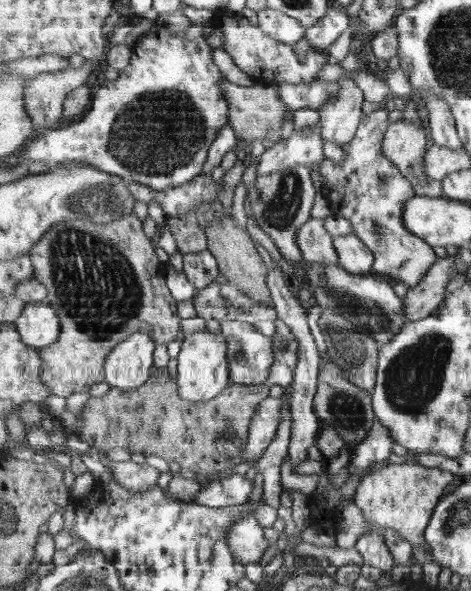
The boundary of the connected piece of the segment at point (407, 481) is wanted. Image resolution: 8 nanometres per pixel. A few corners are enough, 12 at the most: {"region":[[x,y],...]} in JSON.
{"region":[[392,464],[359,483],[368,522],[431,554],[447,470]]}

